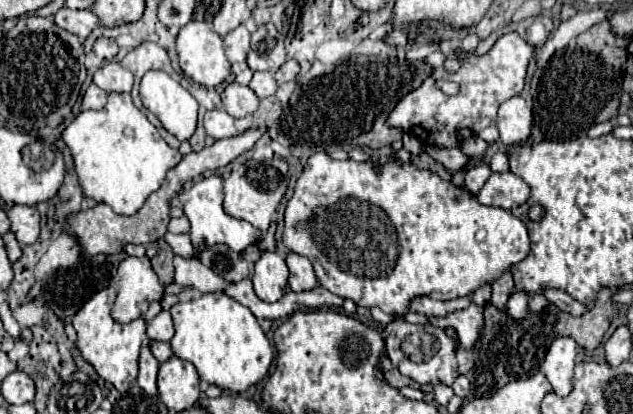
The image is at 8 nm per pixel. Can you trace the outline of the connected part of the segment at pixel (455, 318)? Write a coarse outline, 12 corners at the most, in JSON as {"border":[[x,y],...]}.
{"border":[[483,306],[429,318],[433,326],[455,328],[461,346],[477,344],[485,328]]}

